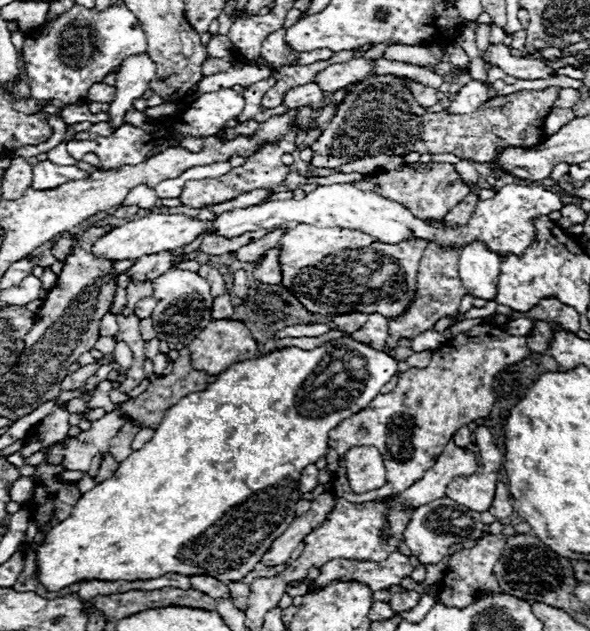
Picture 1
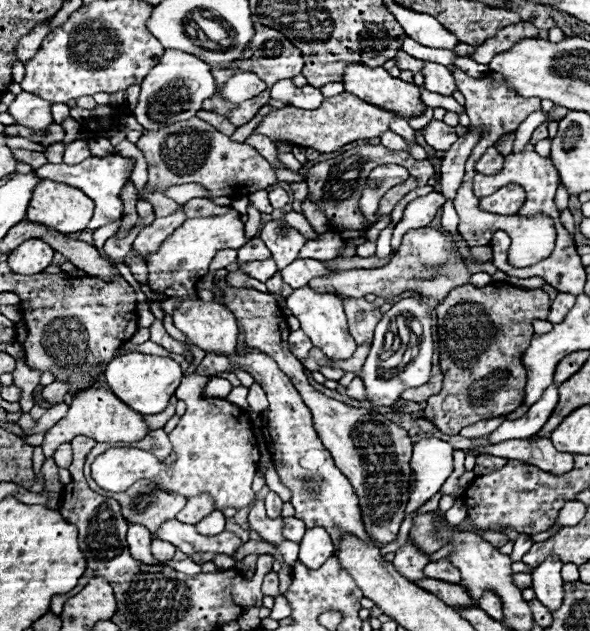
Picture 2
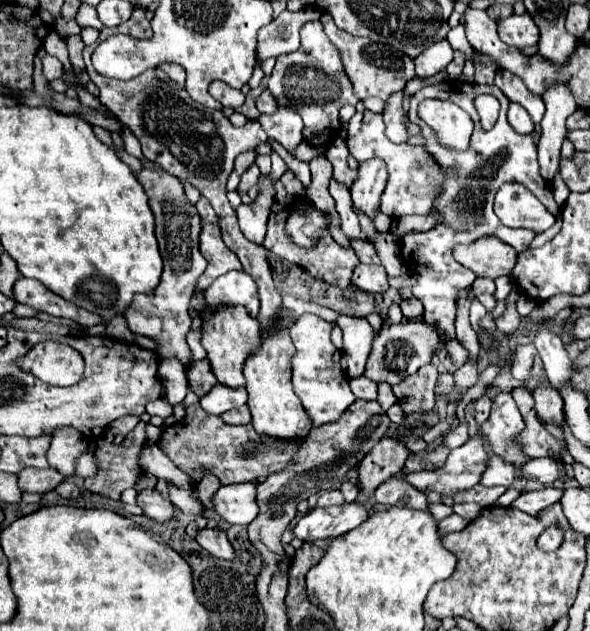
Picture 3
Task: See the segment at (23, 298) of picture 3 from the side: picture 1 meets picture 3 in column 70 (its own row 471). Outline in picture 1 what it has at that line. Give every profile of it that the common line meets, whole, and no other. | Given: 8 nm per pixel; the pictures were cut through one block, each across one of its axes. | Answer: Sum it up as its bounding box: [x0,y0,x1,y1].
[298,464,318,494]

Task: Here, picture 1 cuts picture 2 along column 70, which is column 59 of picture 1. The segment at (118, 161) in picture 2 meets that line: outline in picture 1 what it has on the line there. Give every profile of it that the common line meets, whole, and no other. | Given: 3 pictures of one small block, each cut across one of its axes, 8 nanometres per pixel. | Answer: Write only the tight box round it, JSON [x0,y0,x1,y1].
[32,160,90,190]

